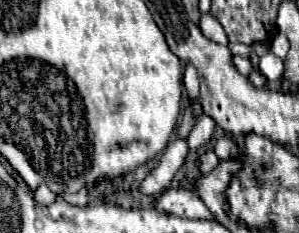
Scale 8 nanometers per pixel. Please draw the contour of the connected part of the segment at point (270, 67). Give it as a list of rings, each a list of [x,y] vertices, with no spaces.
[[[265,53],[259,61],[259,69],[269,81],[279,81],[283,75],[283,61],[273,53]]]

